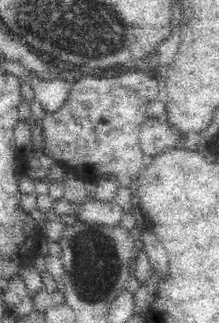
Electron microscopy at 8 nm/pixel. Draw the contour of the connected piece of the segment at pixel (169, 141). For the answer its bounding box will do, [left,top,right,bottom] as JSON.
[139,114,183,159]

